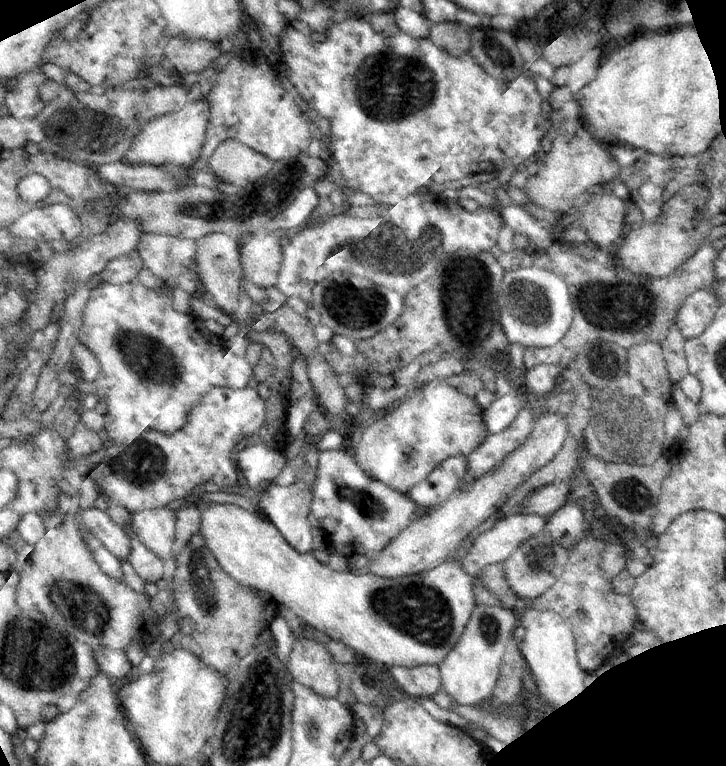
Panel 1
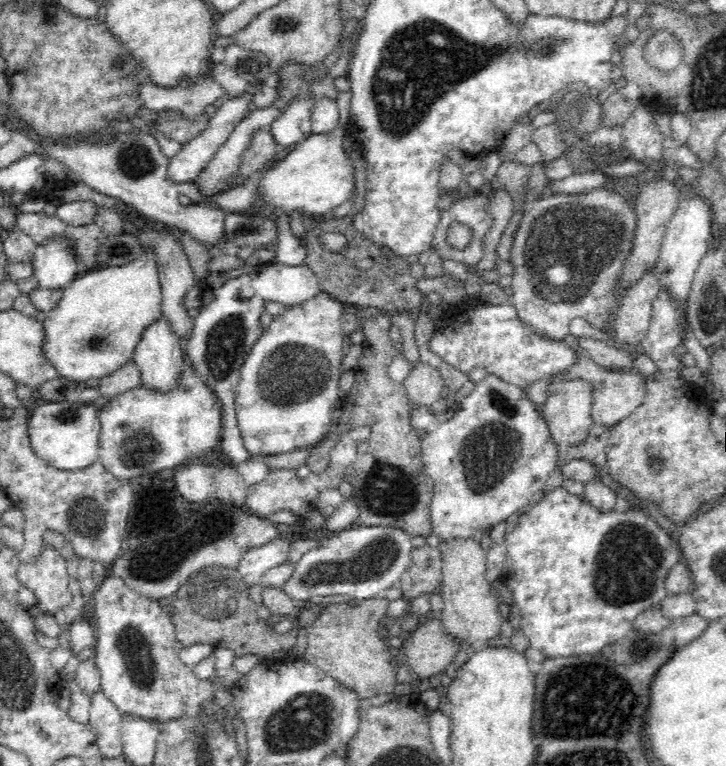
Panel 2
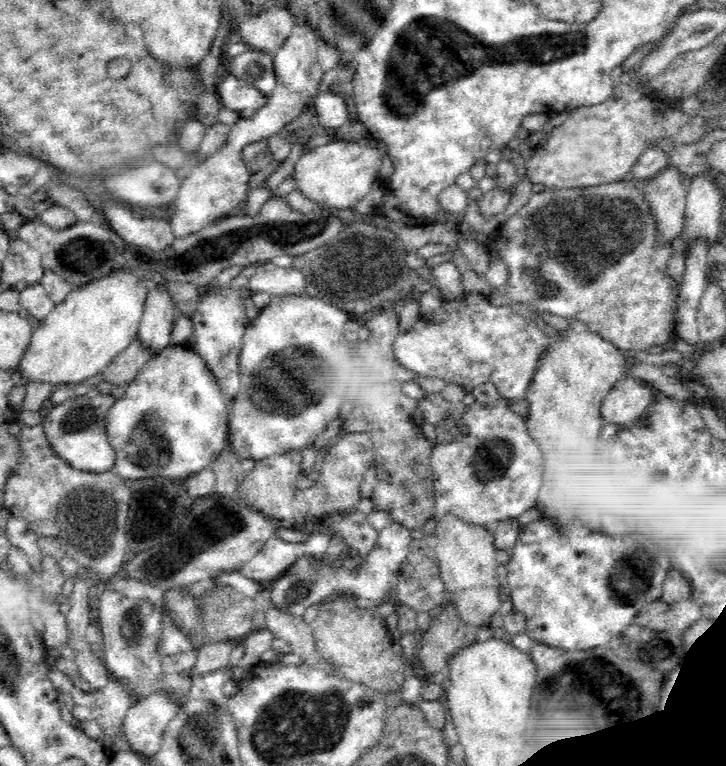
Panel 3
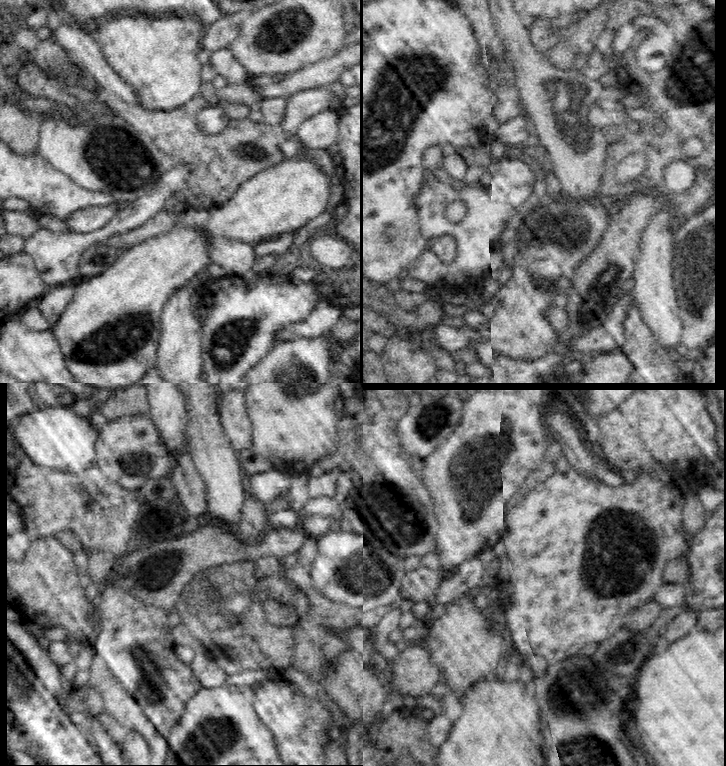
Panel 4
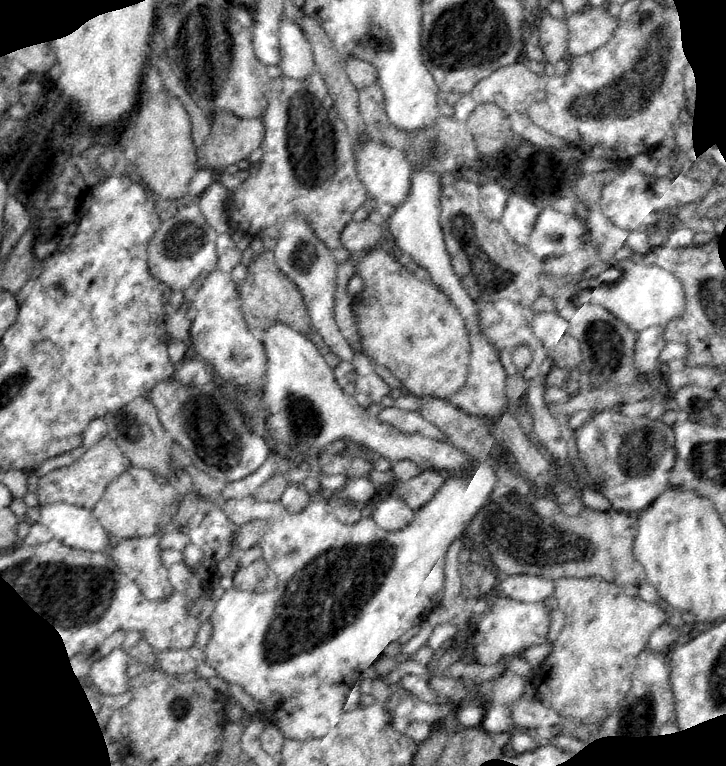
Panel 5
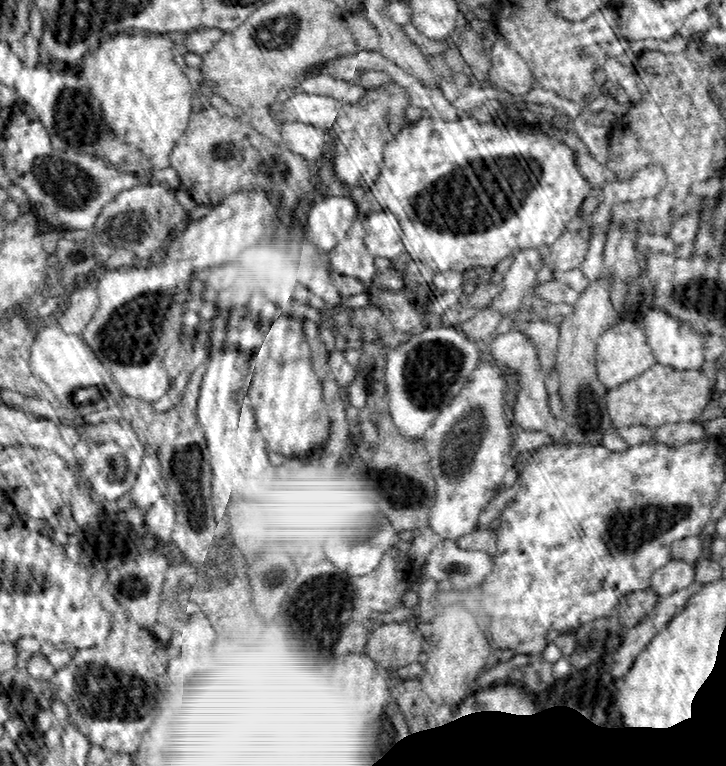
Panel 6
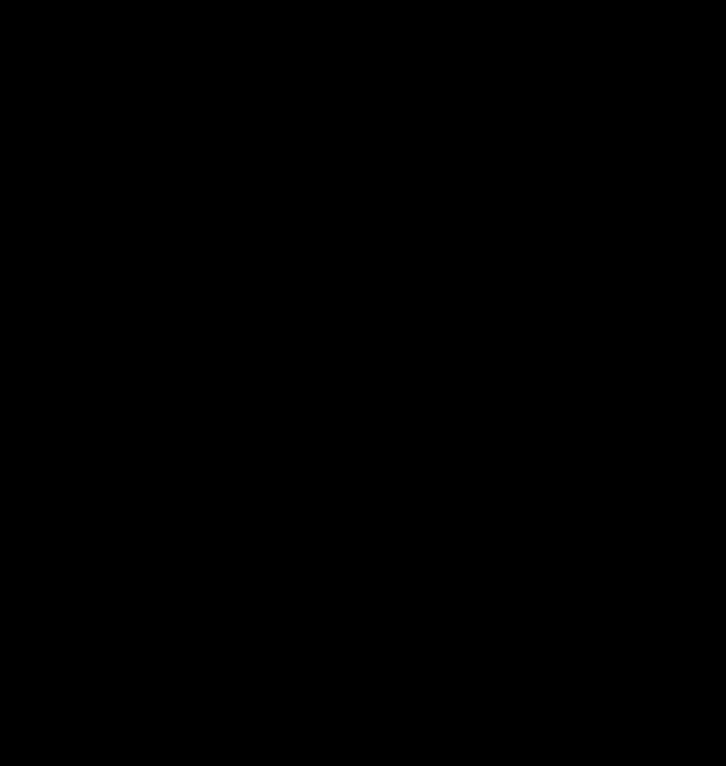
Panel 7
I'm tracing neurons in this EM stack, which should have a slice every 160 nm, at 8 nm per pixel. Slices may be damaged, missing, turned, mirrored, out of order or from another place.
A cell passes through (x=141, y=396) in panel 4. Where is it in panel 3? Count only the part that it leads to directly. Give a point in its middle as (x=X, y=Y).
(x=124, y=369)

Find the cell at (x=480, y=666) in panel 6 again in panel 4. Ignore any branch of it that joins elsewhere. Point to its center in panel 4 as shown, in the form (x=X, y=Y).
(x=464, y=643)

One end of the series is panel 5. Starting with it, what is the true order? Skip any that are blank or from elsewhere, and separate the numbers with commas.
5, 6, 1, 4, 2, 3

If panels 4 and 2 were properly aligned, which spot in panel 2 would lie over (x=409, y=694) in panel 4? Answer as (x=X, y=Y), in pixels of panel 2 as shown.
(x=410, y=676)

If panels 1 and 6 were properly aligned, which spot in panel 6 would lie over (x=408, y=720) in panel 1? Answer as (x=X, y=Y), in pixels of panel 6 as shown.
(x=31, y=280)

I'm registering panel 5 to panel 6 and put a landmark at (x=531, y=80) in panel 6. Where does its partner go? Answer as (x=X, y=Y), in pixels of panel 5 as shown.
(x=313, y=722)

